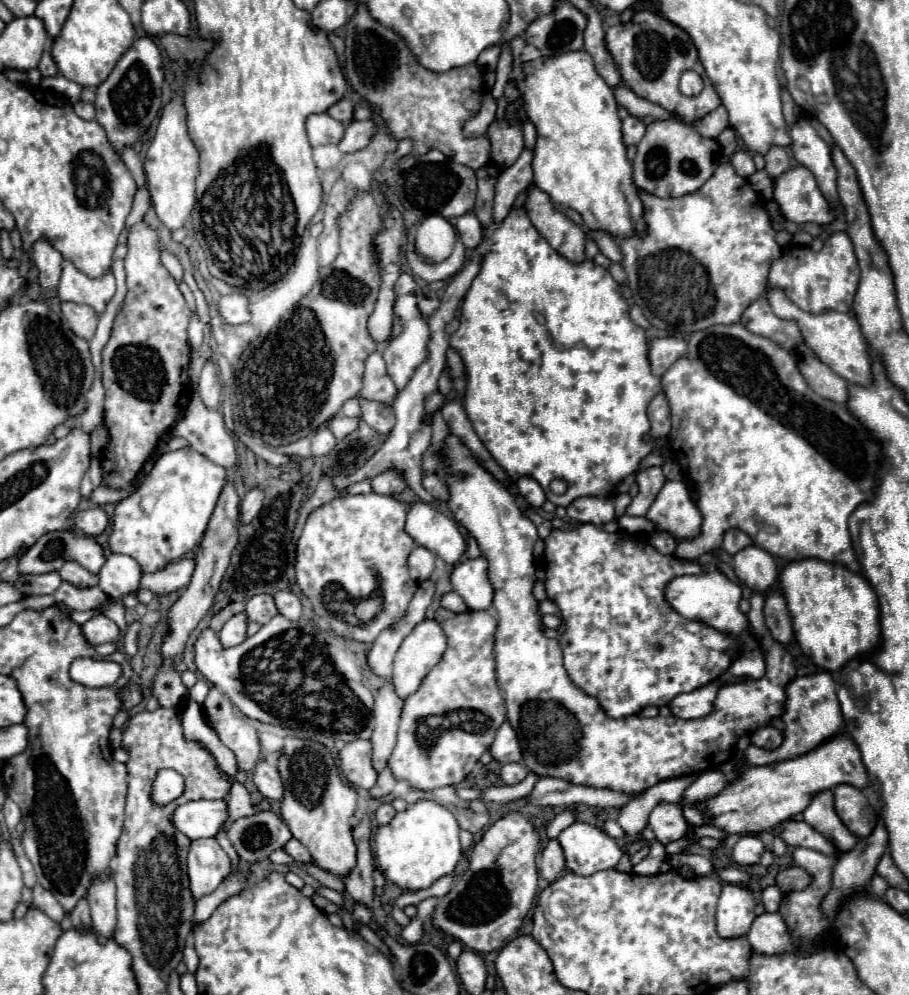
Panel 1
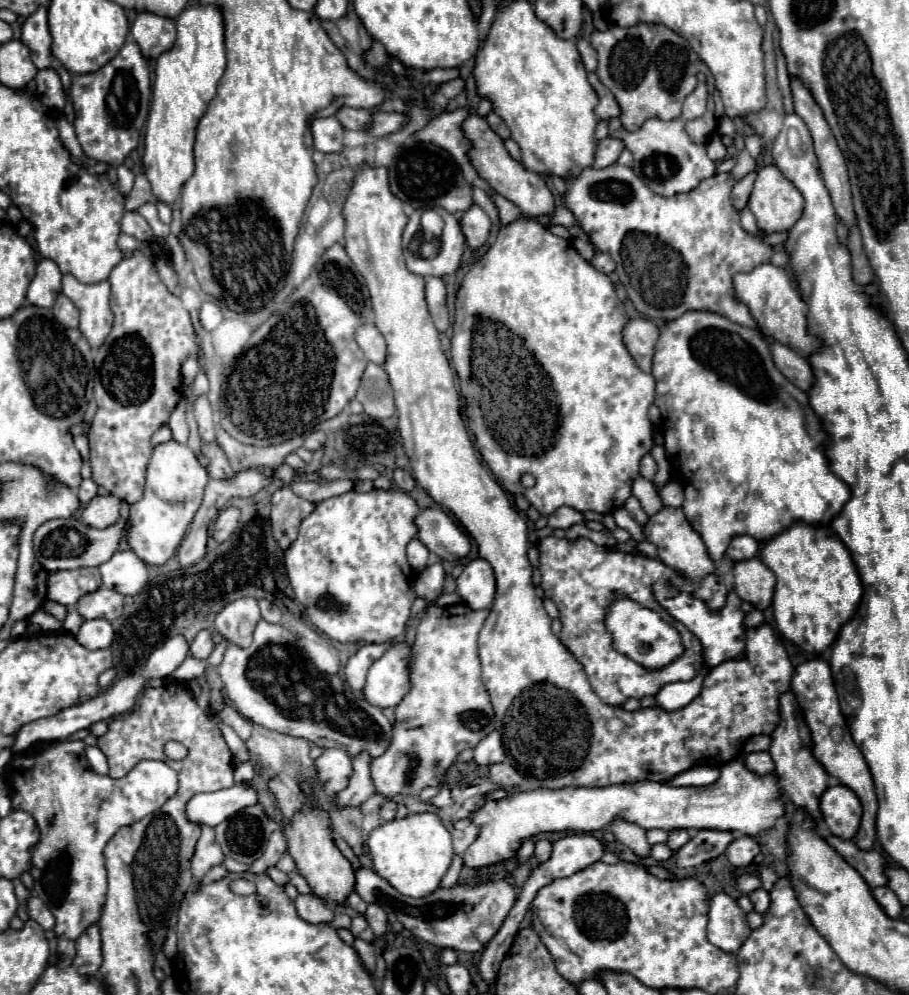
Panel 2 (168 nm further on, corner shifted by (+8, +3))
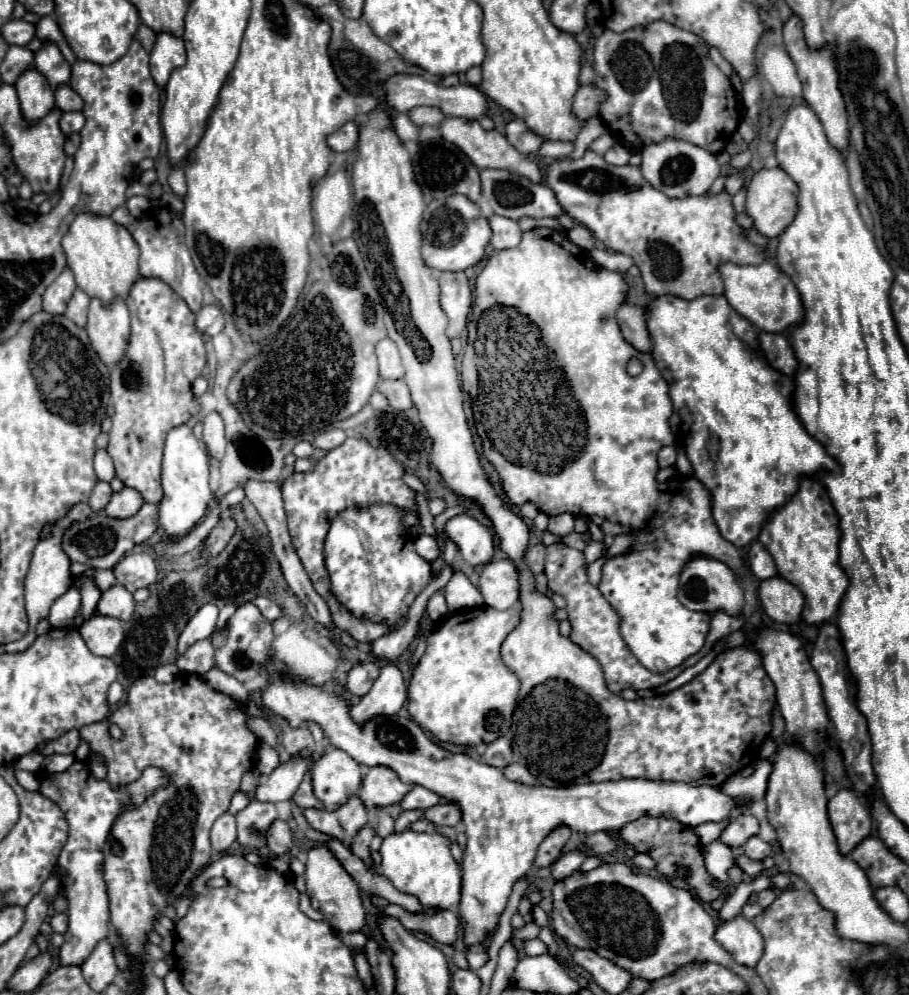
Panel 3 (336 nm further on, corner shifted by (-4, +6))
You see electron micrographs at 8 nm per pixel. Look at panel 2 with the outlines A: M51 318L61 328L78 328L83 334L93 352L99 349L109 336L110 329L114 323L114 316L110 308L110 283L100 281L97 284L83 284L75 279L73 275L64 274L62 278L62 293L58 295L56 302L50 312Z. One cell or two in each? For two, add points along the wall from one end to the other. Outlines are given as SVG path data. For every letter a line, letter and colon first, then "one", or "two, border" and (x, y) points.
A: two, border (62, 294), (72, 302), (79, 314), (78, 327)

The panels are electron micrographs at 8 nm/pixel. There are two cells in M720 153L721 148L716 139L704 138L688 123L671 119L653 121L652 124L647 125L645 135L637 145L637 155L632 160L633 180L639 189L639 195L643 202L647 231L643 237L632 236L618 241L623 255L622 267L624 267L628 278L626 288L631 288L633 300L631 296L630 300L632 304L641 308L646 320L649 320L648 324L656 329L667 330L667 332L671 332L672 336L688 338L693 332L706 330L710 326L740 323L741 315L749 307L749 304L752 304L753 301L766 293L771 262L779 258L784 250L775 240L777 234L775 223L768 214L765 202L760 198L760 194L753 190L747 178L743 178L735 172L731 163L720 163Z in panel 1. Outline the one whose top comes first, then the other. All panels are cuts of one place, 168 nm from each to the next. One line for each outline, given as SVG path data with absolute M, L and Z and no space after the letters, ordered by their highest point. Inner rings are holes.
M680 120L653 121L647 125L645 135L637 145L637 155L632 160L634 184L642 192L658 198L680 197L695 192L711 178L720 164L721 148L716 139L707 139Z
M720 163L711 178L699 190L691 192L689 195L664 199L642 192L641 189L639 189L639 195L644 206L644 220L647 224L646 234L643 237L632 236L618 241L623 255L622 267L624 267L628 278L626 288L631 288L631 294L633 294L633 300L630 296L632 304L641 308L646 320L649 320L648 324L650 326L667 330L667 332L671 332L672 336L681 336L682 338L688 338L693 332L706 330L710 326L740 323L741 315L749 307L749 304L752 304L753 301L766 293L771 262L779 258L784 250L775 240L775 235L777 234L775 223L766 210L765 202L760 198L760 194L753 190L749 180L739 176L731 163Z

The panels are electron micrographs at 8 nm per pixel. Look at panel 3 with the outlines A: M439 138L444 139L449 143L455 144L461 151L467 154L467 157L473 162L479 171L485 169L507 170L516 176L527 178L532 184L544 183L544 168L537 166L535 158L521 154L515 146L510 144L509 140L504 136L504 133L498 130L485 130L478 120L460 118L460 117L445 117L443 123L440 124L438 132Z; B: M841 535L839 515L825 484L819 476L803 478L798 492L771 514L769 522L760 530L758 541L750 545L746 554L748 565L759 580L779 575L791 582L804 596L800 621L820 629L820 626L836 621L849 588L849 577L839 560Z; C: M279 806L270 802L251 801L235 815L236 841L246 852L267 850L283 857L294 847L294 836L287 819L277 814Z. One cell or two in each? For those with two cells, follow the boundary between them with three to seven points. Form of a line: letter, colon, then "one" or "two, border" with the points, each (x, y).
A: one
B: two, border (757, 541), (771, 556), (778, 574)
C: two, border (282, 817), (278, 818), (268, 828), (266, 848)

